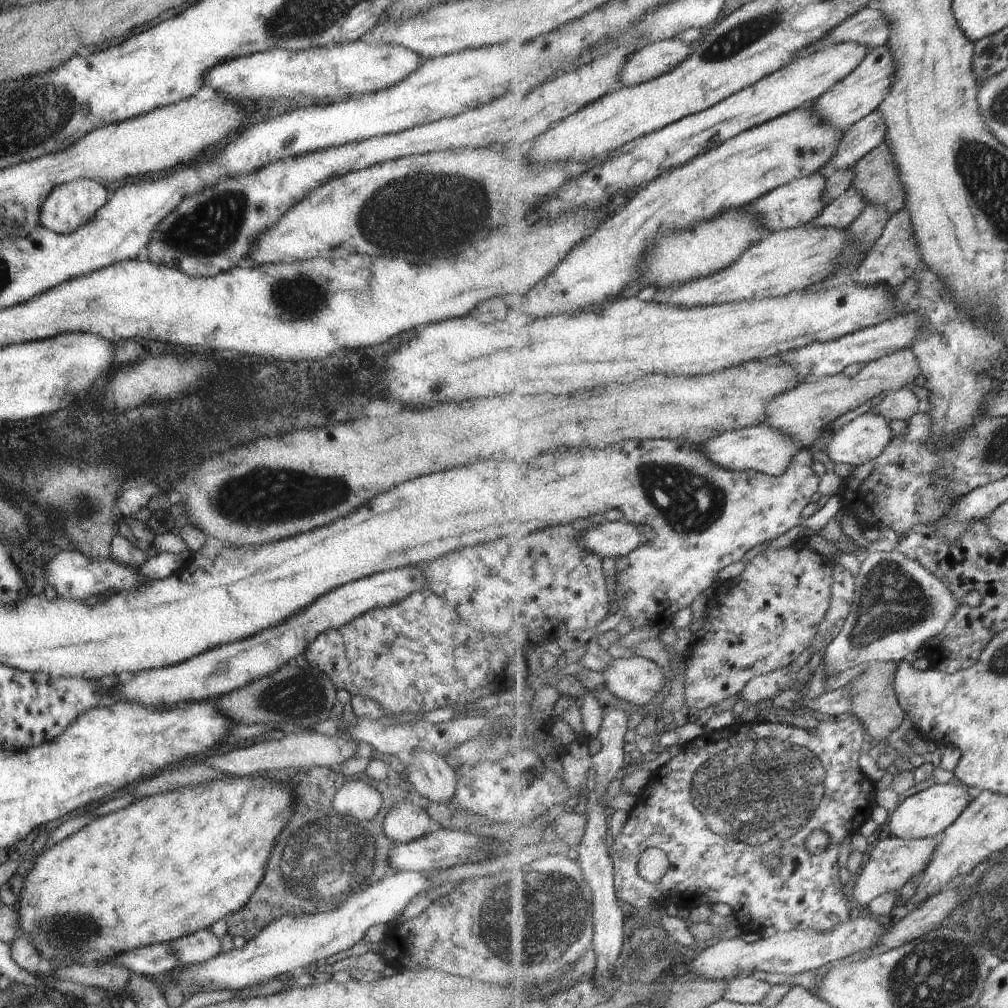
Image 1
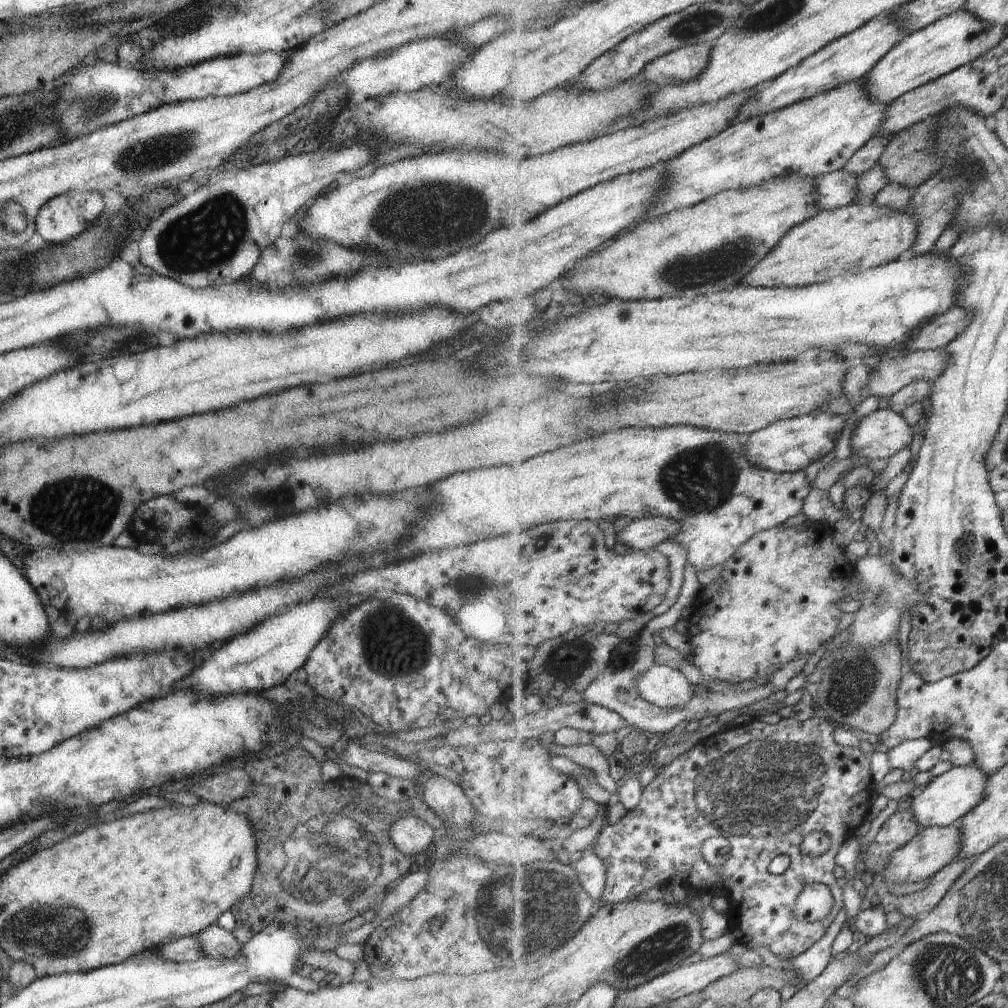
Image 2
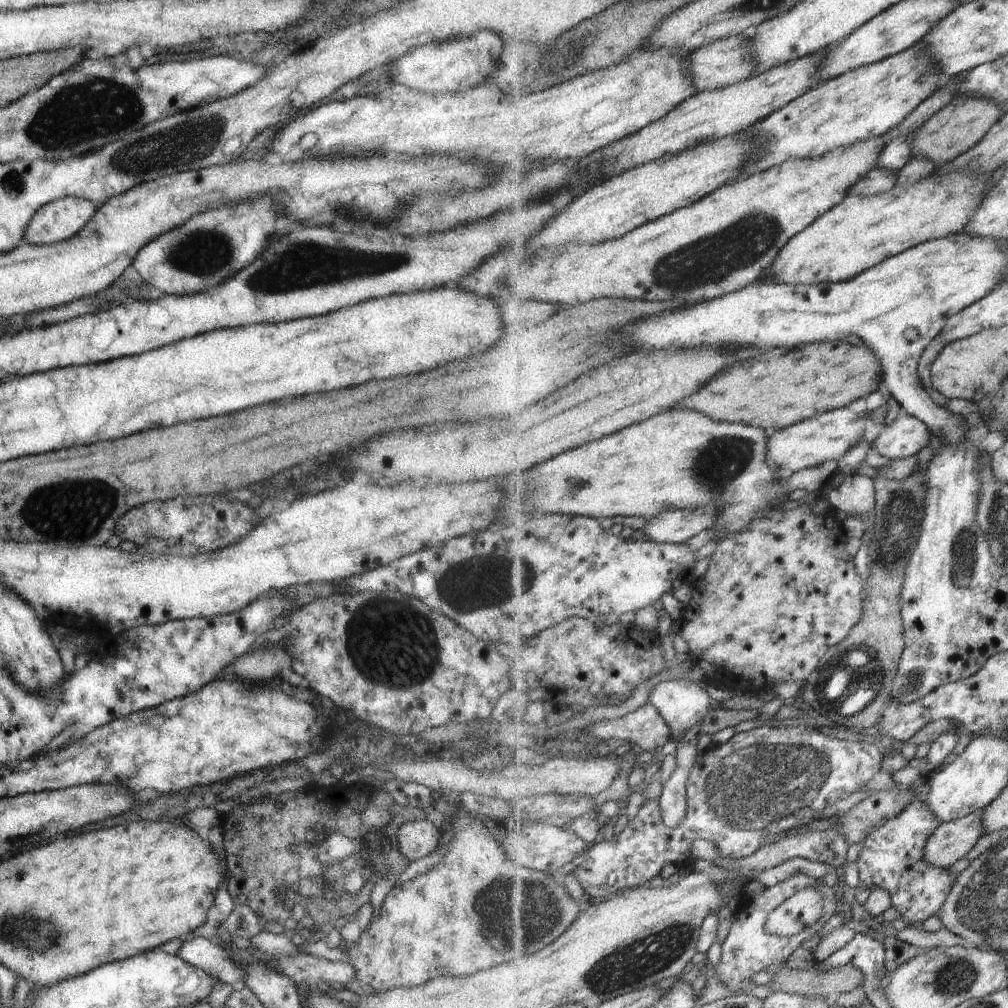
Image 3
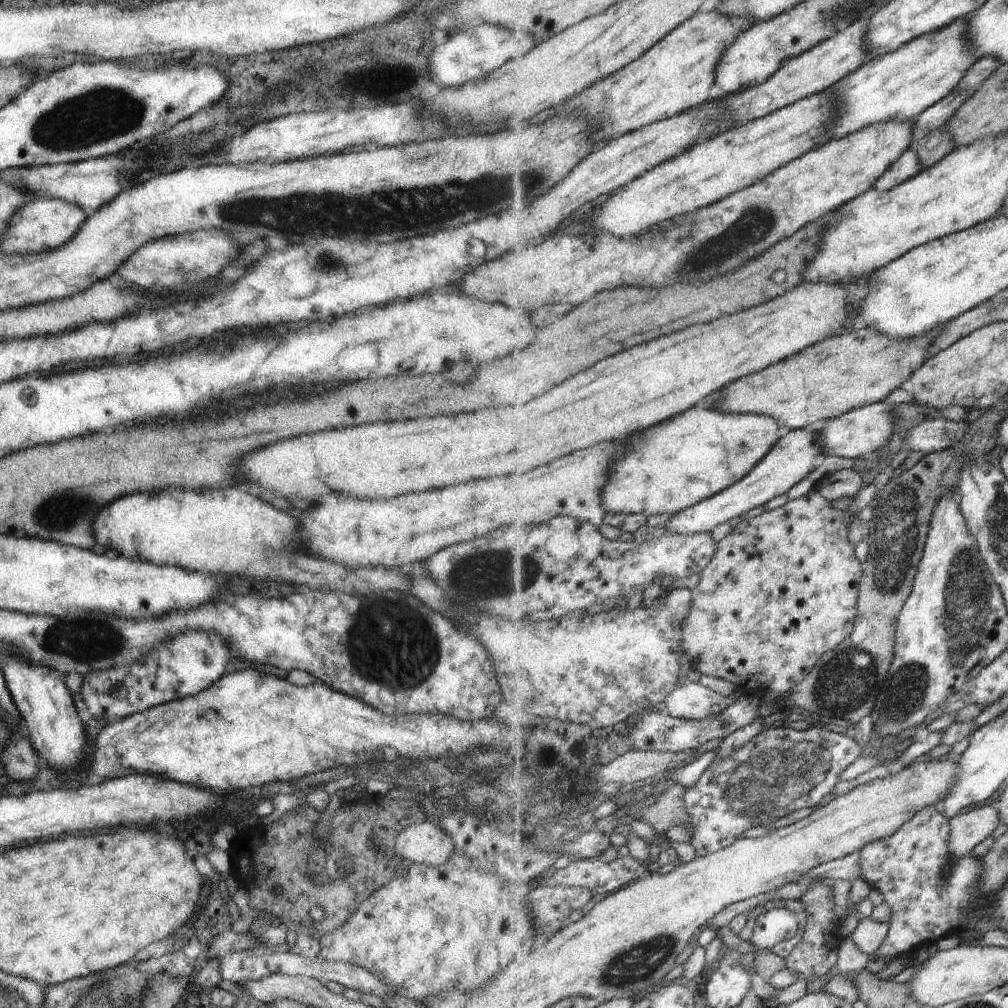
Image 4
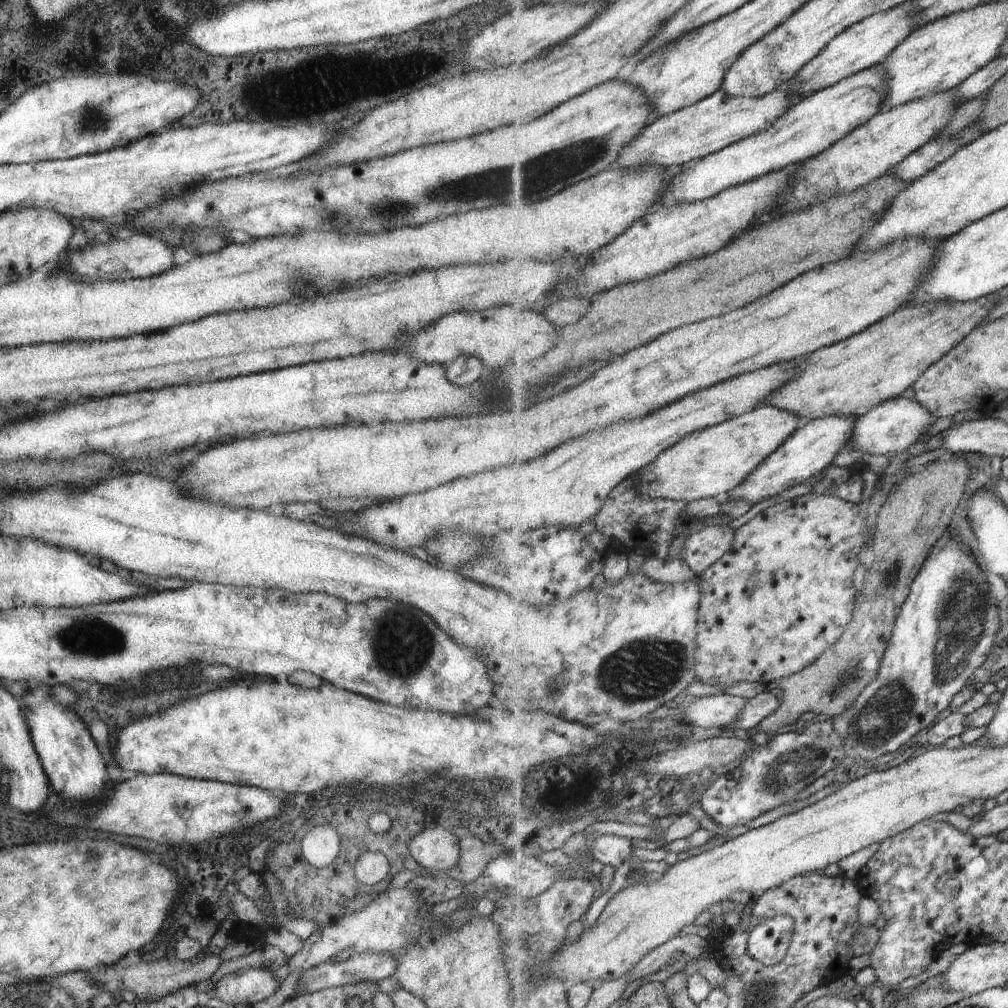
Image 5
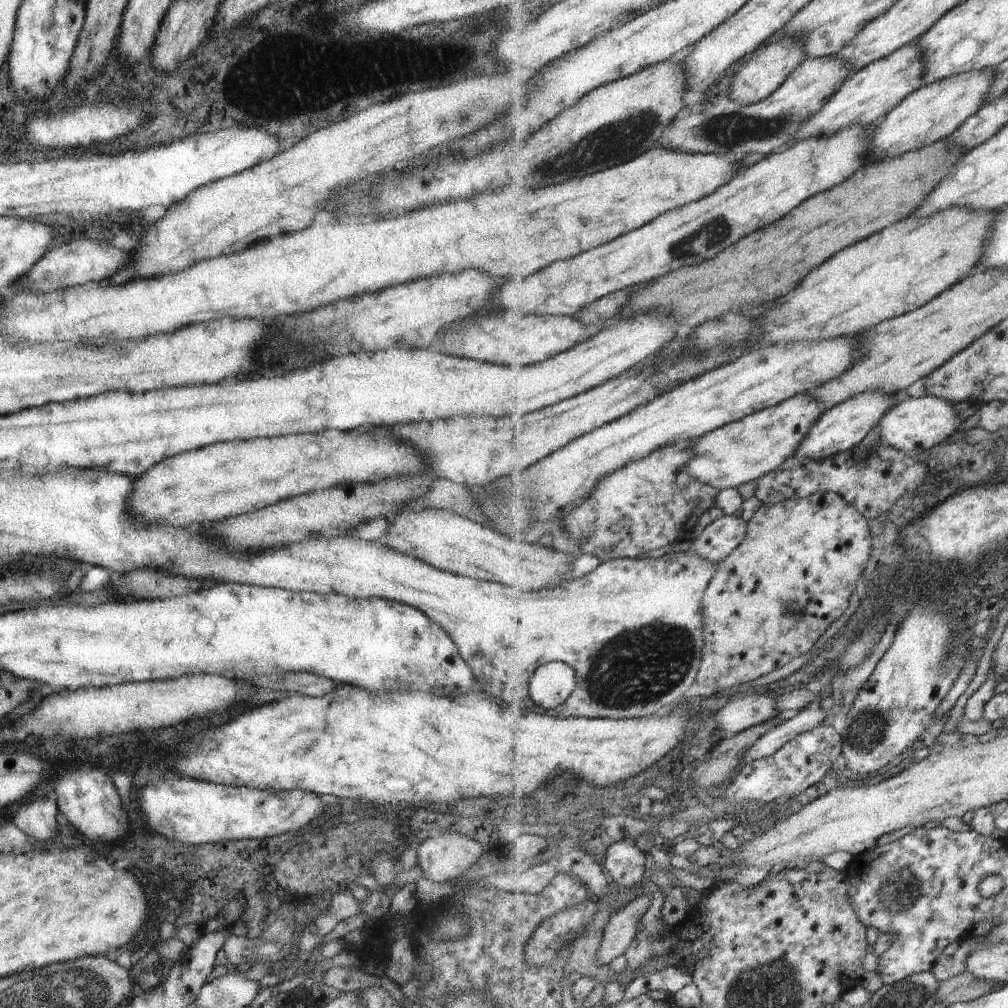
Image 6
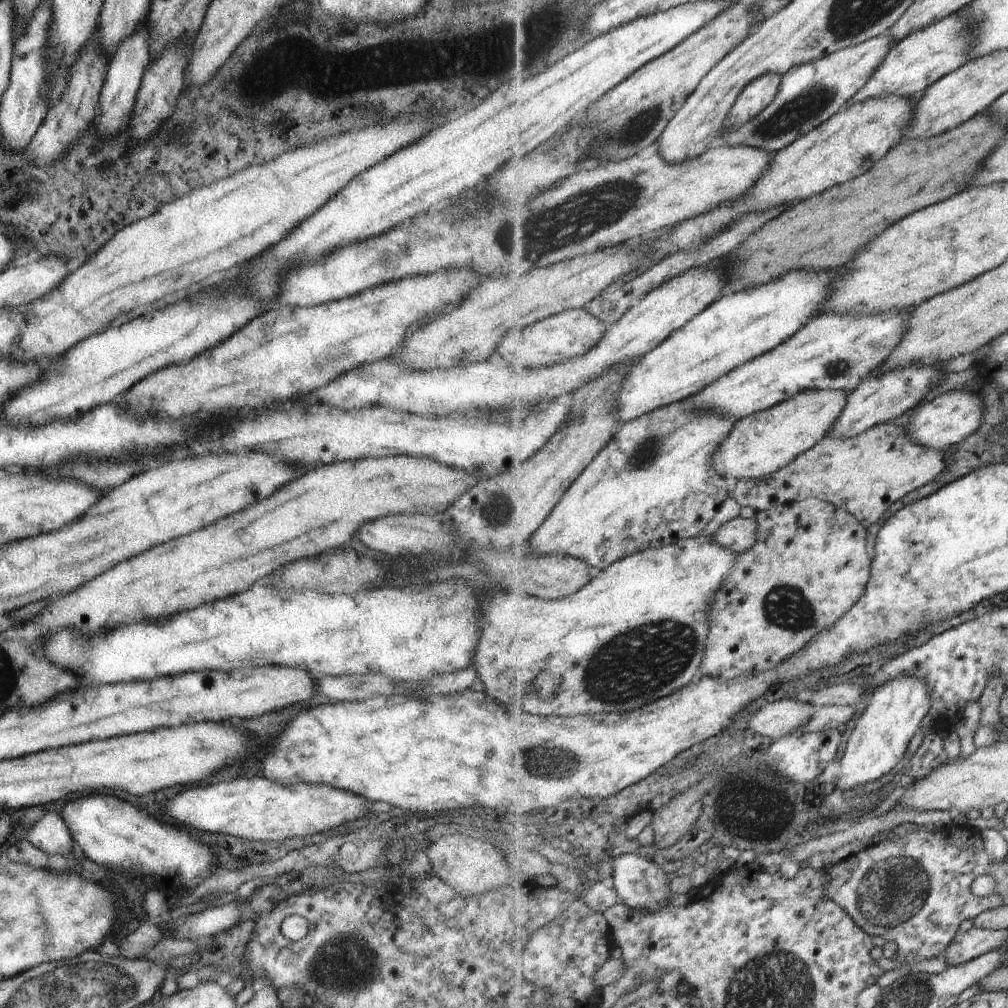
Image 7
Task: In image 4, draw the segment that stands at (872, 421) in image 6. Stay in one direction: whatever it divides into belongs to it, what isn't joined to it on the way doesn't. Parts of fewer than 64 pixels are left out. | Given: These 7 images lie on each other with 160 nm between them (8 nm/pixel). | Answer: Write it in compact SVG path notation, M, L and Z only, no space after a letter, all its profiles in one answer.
M816 428L790 430L778 440L771 452L745 478L726 488L722 493L702 500L684 511L679 511L665 525L666 532L680 535L710 533L715 526L731 518L737 518L753 508L759 510L763 504L771 502L773 498L787 494L793 486L809 478L809 474L815 470L825 456Z

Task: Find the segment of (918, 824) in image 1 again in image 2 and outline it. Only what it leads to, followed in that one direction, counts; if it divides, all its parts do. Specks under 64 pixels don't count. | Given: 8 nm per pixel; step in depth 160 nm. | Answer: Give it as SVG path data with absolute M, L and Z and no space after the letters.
M969 764L953 767L933 778L929 784L914 794L911 803L912 813L923 829L927 827L946 827L959 823L986 797L988 774L977 765Z

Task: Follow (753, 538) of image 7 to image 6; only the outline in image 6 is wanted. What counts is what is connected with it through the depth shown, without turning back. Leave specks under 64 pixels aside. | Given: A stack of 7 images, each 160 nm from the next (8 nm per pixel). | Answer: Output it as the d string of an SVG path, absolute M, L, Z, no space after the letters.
M735 515L707 519L702 533L689 546L699 556L714 563L721 562L745 540L747 522Z

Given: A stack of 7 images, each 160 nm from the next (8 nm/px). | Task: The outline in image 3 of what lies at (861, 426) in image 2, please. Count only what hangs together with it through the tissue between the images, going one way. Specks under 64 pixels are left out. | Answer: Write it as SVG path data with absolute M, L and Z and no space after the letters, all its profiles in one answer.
M900 413L873 441L872 447L889 459L906 459L918 455L930 445L930 428L914 416Z

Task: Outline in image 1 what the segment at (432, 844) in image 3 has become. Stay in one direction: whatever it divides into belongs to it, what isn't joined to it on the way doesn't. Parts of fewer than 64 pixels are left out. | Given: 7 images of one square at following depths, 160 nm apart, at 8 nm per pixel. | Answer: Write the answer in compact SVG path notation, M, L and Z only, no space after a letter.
M405 801L391 807L382 820L384 835L395 845L415 840L433 827L424 809Z

